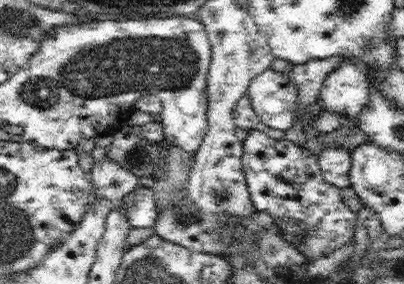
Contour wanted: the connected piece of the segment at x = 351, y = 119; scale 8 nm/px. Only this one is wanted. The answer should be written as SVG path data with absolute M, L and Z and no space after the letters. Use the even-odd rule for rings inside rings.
M352 59L342 60L323 81L319 100L324 111L346 115L348 127L358 126L361 110L370 103L368 76L363 66Z

